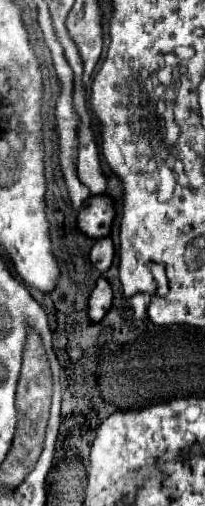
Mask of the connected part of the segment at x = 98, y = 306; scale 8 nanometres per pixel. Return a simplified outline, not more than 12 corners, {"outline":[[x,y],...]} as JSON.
{"outline":[[98,278],[88,298],[88,318],[100,322],[112,306],[112,288]]}

